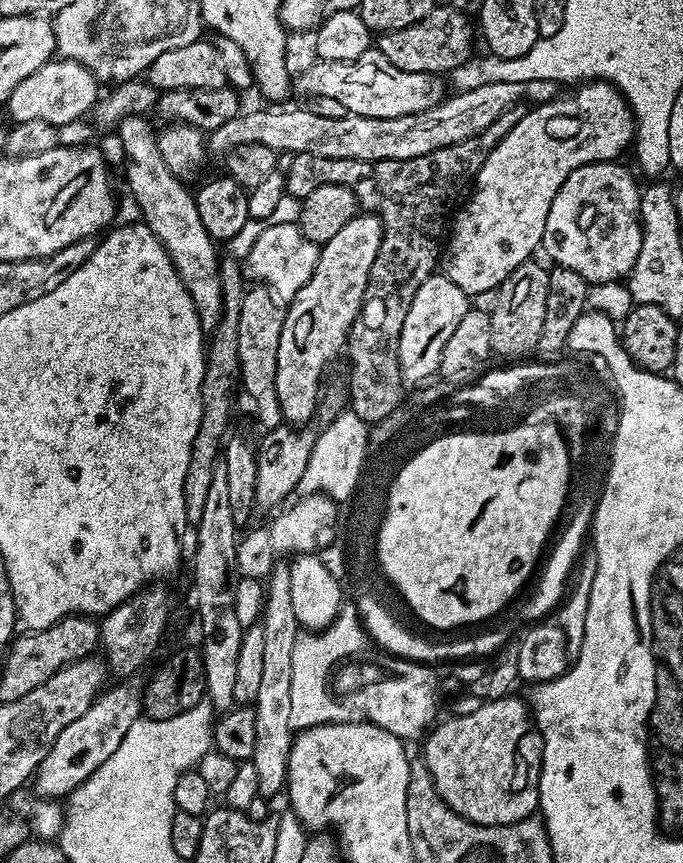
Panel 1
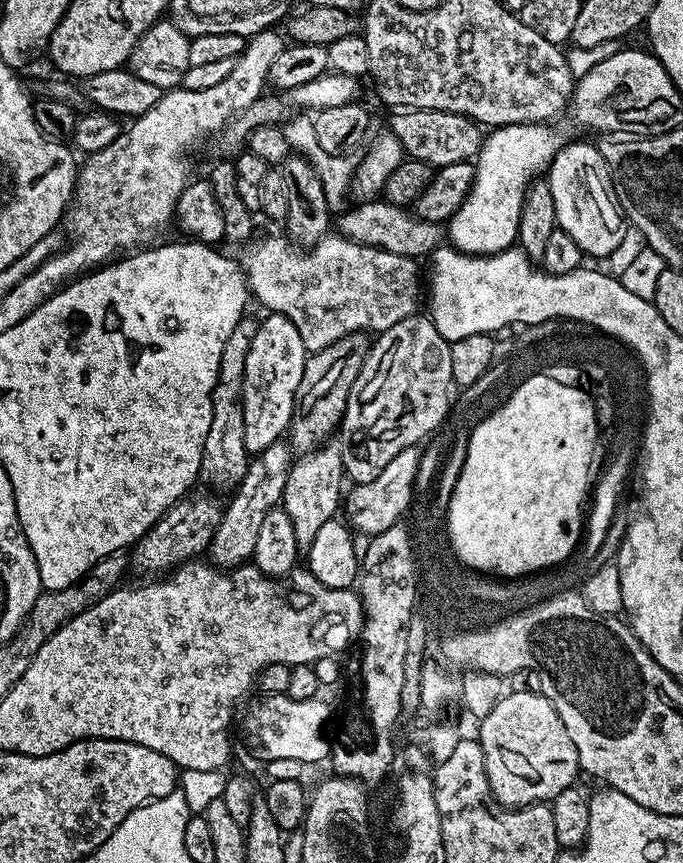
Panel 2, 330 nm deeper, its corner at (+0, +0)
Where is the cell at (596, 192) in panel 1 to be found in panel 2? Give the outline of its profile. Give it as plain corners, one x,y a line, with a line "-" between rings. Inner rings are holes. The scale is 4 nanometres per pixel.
595,143
568,144
565,148
563,145
546,169
546,183
550,198
554,200
556,227
578,242
585,257
608,258
622,241
626,217
620,206
618,189
612,183
612,172
599,147

